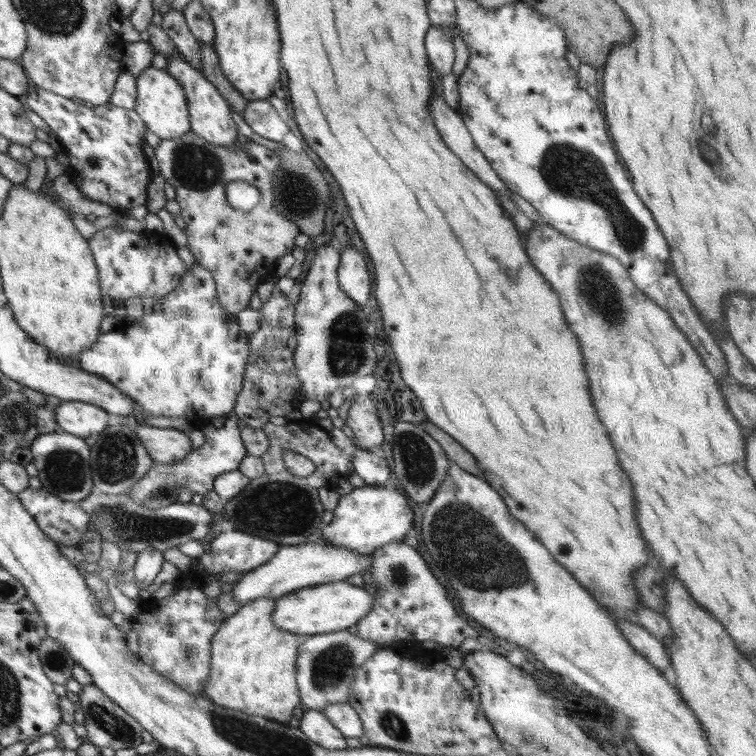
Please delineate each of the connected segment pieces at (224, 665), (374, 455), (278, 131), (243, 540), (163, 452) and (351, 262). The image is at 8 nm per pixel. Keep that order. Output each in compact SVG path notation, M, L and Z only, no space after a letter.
M260 598L242 605L236 614L225 620L211 641L210 675L201 695L218 706L288 723L293 716L292 710L301 704L295 676L296 658L298 658L298 649L303 637L274 627L274 623L271 622L274 608L276 608L276 600Z
M357 447L352 463L367 486L383 486L390 480L392 467L379 451Z
M268 99L248 101L242 116L254 133L270 141L280 143L290 132Z
M241 530L224 531L211 540L210 549L199 559L199 573L216 575L234 571L237 575L268 562L280 545Z
M138 426L135 436L142 442L155 463L172 464L193 450L185 431L173 428Z
M354 248L345 249L341 253L337 279L340 288L358 306L364 308L364 304L370 300L370 286L372 286L365 255Z

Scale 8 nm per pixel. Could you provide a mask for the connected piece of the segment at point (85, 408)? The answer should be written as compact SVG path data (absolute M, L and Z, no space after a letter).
M62 401L54 409L58 430L82 438L90 434L100 434L109 423L109 412L86 402Z

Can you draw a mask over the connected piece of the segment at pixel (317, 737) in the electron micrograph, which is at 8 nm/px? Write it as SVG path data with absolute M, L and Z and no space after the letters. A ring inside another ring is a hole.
M308 708L300 719L299 728L310 741L328 750L347 747L344 735L322 714L322 711Z

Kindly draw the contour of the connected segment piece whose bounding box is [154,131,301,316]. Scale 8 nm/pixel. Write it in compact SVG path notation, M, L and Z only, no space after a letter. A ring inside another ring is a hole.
M191 131L182 137L161 140L154 156L160 167L160 175L176 191L176 199L181 208L181 216L186 223L185 233L187 247L196 259L196 264L207 268L215 280L217 299L224 310L236 315L249 308L251 296L260 283L271 279L275 272L276 261L282 256L291 253L295 247L296 236L301 233L298 225L286 218L274 208L274 195L270 180L274 178L275 170L280 166L280 157L277 152L268 150L260 144L250 141L245 146L234 144L232 147L220 147L204 141ZM230 182L248 182L250 186L260 191L260 202L249 211L232 208L226 198L226 186Z

